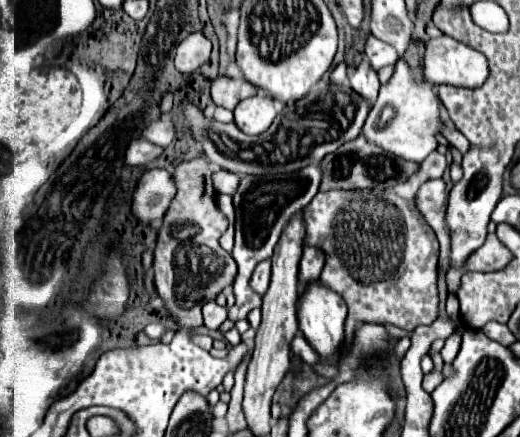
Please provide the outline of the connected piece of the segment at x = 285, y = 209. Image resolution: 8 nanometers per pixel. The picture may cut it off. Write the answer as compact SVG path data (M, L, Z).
M306 166L292 174L276 174L276 176L244 176L238 192L234 194L234 208L236 208L236 242L232 250L232 258L238 264L238 274L234 278L234 296L236 302L228 310L228 318L238 322L246 318L252 308L262 306L262 296L256 294L250 286L252 270L258 262L272 256L272 250L280 238L284 224L316 196L322 172L318 166Z

